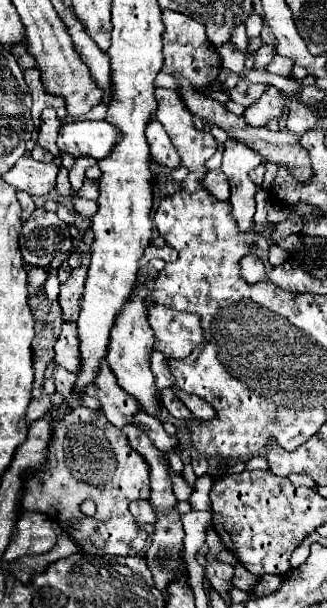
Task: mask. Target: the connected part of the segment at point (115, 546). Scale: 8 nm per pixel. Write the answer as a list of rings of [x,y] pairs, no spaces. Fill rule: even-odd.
[[[77,406],[57,422],[49,462],[29,478],[23,508],[49,516],[87,554],[139,554],[147,546],[147,532],[131,516],[129,504],[137,498],[149,498],[149,474],[147,460],[129,446],[127,436],[117,426],[107,422],[99,410]],[[85,500],[97,504],[97,516],[89,518],[81,512]]]

